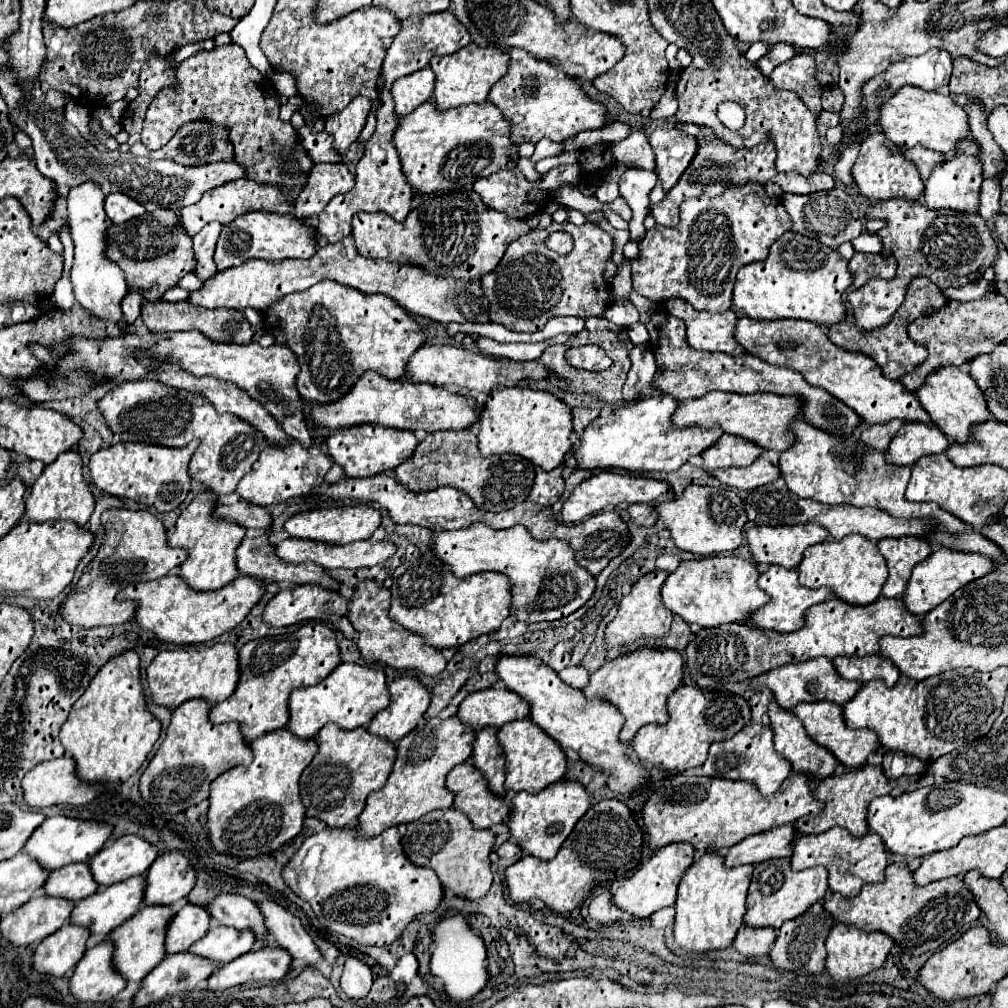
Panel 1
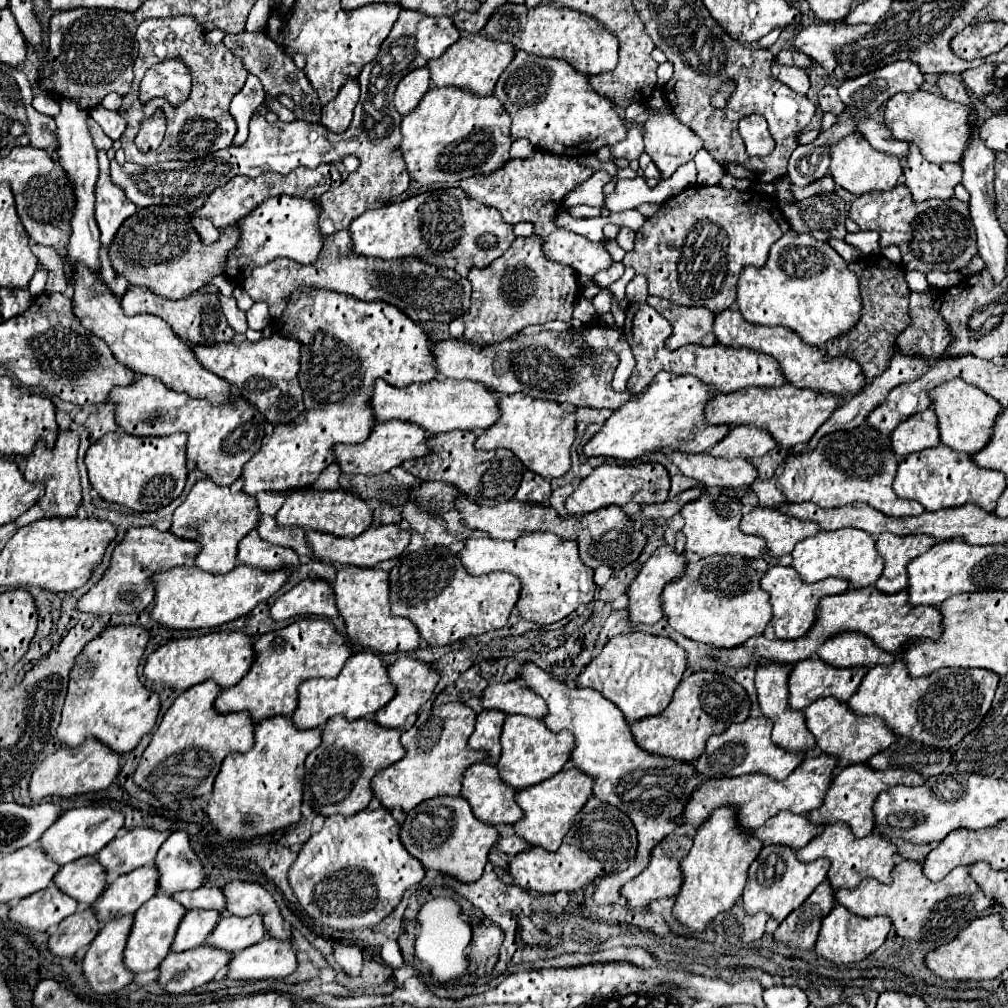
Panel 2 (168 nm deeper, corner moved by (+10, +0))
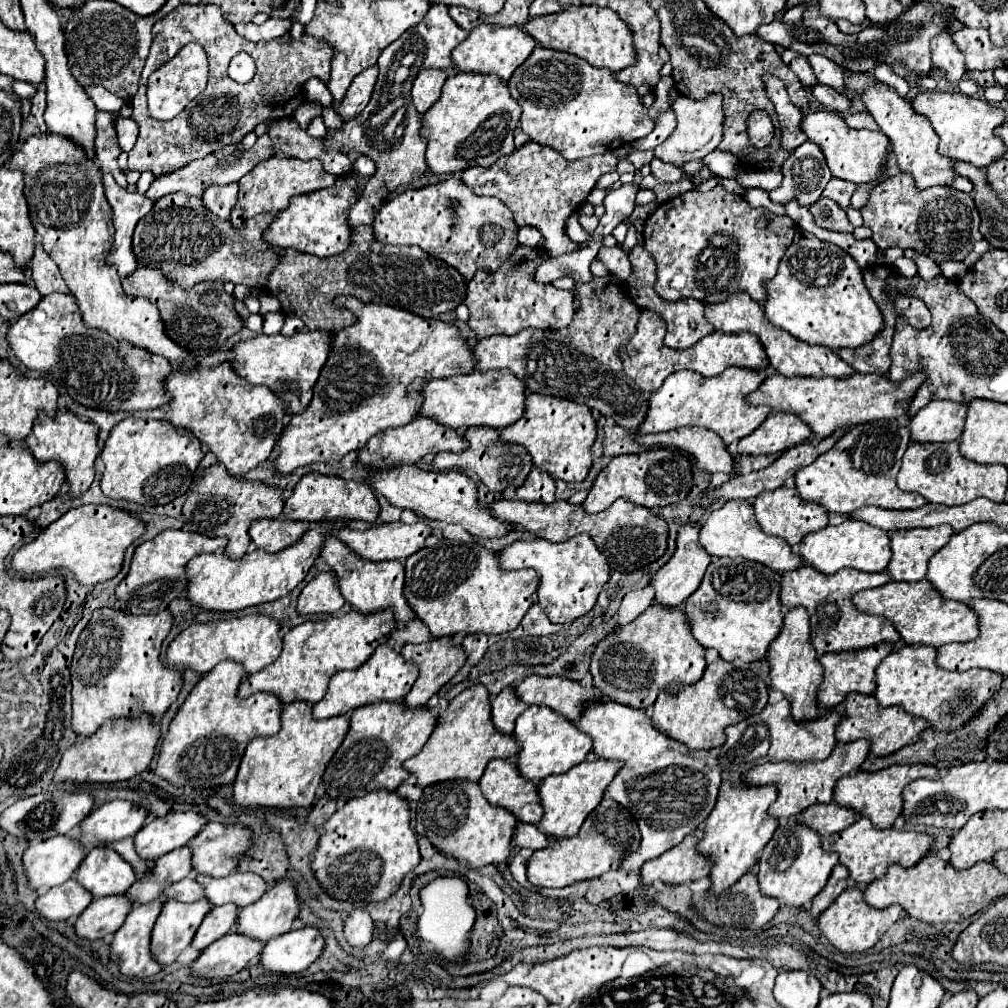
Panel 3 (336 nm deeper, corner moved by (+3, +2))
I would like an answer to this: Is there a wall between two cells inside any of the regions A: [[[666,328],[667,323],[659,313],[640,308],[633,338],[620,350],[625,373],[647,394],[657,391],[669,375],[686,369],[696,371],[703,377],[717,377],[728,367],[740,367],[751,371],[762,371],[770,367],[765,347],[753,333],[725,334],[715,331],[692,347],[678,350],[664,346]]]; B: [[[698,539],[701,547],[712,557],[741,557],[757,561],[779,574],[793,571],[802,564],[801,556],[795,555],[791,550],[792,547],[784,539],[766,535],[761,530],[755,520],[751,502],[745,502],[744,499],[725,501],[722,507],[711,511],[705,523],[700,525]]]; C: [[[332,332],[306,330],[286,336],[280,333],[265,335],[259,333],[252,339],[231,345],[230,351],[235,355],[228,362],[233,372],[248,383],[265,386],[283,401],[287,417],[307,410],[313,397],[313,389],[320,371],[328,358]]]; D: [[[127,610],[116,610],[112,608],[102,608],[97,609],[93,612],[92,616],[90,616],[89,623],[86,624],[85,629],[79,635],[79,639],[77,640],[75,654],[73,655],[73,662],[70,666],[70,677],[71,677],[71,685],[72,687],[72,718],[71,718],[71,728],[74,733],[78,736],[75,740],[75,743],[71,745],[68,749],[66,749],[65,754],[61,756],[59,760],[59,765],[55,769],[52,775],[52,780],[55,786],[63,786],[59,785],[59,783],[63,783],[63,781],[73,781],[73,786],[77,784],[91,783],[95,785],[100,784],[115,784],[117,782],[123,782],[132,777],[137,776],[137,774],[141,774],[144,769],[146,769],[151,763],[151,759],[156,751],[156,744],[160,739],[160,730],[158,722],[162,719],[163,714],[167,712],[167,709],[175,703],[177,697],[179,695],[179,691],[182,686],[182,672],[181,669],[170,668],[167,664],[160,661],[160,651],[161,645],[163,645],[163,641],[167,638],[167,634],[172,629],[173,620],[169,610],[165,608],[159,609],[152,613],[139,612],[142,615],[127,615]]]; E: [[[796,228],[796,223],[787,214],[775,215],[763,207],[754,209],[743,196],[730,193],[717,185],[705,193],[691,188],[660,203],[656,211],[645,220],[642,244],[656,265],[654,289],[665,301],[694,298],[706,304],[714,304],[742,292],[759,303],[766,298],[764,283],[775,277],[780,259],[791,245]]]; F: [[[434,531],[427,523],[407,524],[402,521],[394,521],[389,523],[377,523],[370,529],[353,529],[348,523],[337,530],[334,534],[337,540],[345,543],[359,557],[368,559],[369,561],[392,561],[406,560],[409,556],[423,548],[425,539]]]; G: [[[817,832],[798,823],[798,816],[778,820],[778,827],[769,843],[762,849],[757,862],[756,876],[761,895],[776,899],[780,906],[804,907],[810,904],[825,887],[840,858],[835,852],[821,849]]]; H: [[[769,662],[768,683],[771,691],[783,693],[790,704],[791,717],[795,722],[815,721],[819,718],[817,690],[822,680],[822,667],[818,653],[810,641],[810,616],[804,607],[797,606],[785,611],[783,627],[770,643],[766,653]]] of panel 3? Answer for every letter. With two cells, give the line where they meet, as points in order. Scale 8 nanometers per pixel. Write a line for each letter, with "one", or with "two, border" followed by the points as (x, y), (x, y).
A: one
B: one
C: one
D: two, border (157, 722), (145, 715), (137, 718), (108, 719), (89, 736), (78, 738)
E: one
F: one
G: one
H: one

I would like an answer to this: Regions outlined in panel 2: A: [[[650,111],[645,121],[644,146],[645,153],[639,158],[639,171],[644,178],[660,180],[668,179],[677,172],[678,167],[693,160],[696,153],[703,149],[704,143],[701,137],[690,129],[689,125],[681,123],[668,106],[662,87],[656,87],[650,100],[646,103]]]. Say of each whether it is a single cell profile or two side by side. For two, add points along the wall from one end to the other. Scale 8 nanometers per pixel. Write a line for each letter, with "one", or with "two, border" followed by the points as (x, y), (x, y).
A: two, border (645, 151), (659, 170), (661, 177)

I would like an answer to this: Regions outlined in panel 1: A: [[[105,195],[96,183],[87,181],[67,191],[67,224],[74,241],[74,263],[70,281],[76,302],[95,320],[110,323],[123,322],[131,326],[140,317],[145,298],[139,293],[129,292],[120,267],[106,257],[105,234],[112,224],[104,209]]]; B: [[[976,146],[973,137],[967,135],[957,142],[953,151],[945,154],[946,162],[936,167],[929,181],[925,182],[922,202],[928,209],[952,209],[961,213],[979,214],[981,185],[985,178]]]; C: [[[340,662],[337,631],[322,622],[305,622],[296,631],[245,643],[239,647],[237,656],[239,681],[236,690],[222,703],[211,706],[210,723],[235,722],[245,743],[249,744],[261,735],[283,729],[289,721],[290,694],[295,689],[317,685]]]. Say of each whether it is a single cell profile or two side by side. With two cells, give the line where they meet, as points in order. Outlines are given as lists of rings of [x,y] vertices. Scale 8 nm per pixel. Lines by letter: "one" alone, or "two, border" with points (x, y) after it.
A: two, border (129, 292), (122, 300), (122, 320)
B: two, border (977, 156), (959, 154), (947, 160)
C: one

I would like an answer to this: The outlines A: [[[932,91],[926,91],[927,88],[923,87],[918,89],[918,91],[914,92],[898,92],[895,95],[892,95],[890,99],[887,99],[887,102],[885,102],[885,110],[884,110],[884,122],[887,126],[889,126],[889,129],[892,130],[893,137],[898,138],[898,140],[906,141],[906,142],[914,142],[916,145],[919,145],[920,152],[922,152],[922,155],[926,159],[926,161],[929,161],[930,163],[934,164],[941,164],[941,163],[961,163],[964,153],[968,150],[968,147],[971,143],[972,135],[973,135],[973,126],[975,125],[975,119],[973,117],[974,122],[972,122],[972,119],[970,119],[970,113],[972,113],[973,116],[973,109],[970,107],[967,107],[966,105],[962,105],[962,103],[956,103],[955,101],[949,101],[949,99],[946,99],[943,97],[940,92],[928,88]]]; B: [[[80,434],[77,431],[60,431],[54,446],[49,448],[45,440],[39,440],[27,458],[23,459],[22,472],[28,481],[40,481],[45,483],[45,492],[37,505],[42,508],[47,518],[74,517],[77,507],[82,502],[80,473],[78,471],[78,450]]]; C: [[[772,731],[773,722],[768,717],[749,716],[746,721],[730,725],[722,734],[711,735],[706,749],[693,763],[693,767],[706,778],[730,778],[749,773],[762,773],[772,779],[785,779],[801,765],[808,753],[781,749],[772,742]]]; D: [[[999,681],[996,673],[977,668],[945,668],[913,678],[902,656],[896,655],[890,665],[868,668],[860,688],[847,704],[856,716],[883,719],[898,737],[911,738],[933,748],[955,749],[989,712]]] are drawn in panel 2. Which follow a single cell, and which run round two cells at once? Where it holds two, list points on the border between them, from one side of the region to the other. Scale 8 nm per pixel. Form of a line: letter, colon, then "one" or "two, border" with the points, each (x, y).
A: one
B: one
C: one
D: one

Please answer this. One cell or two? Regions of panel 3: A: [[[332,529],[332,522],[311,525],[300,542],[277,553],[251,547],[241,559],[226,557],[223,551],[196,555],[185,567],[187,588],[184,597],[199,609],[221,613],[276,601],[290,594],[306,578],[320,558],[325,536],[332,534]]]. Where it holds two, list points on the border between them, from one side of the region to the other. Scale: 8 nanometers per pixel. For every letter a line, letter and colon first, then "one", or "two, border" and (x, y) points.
A: one

